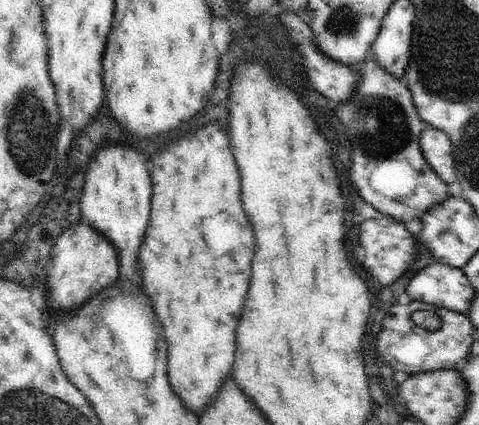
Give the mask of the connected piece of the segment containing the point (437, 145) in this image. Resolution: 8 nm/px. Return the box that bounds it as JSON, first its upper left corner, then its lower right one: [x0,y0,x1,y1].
[420,126,456,184]

